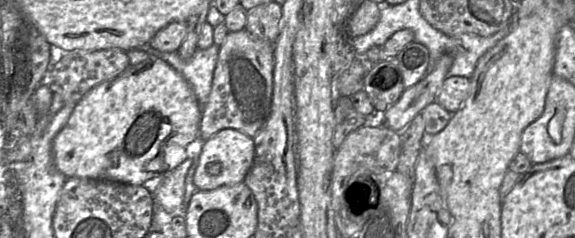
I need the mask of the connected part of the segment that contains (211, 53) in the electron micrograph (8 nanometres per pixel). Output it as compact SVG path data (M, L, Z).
M212 44L207 49L203 49L203 50L197 49L194 55L189 60L181 59L177 51L159 52L150 48L149 46L145 48L138 48L138 49L146 50L152 56L152 58L160 58L166 61L175 70L177 70L180 74L182 74L182 76L185 78L185 80L190 84L191 88L193 89L203 114L204 106L207 103L212 88L214 71L218 61L219 46L217 46L216 44Z

